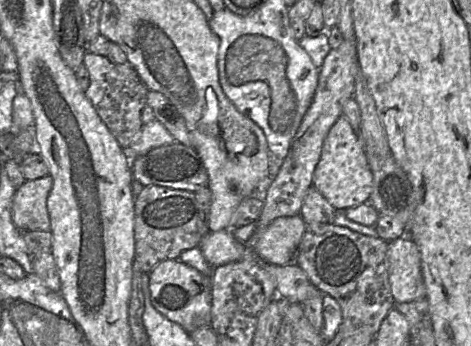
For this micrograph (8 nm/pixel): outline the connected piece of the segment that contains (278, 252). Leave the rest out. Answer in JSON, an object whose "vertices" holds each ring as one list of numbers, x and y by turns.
{"vertices":[[300,214,279,217,257,230,247,244,260,258,270,264,291,264,305,230,306,224]]}

